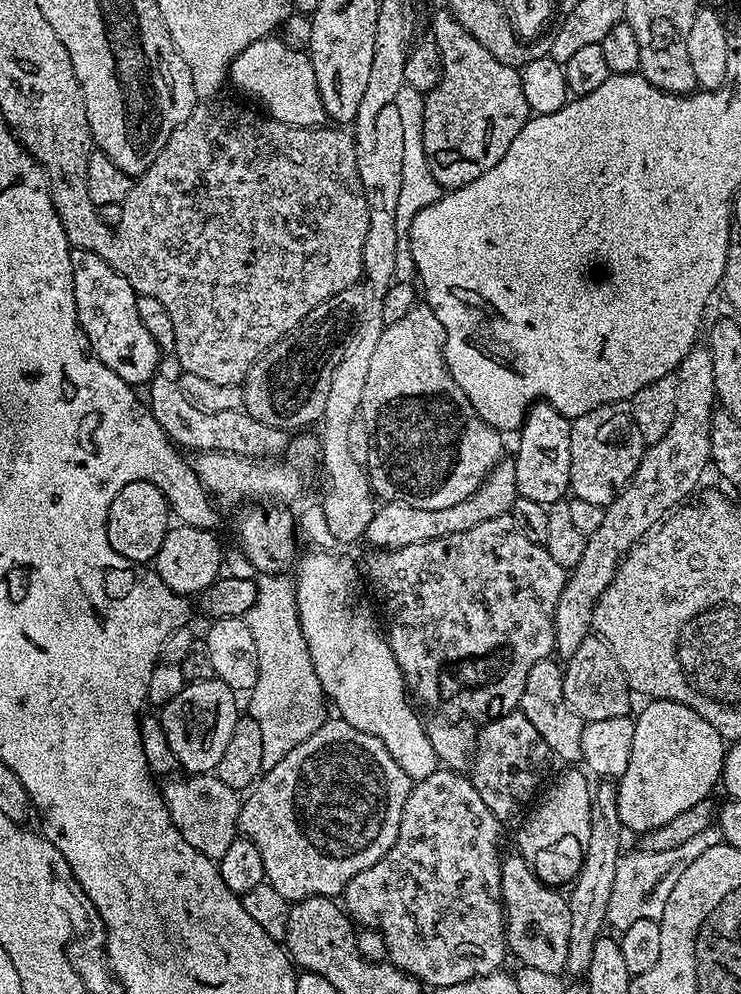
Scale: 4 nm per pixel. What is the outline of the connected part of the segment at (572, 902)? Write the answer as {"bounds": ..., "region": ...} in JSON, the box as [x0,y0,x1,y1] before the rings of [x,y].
{"bounds":[566,782,626,978],"region":[[[604,782],[599,789],[595,789],[592,798],[592,809],[590,810],[590,842],[589,850],[585,854],[581,870],[577,874],[566,899],[570,910],[570,946],[566,946],[566,972],[572,978],[587,977],[590,970],[590,958],[594,955],[594,942],[605,931],[608,919],[608,907],[610,906],[610,894],[614,890],[614,870],[618,870],[618,862],[622,855],[620,843],[624,840],[626,829],[619,816],[619,806],[616,801],[617,789],[611,783]]]}

